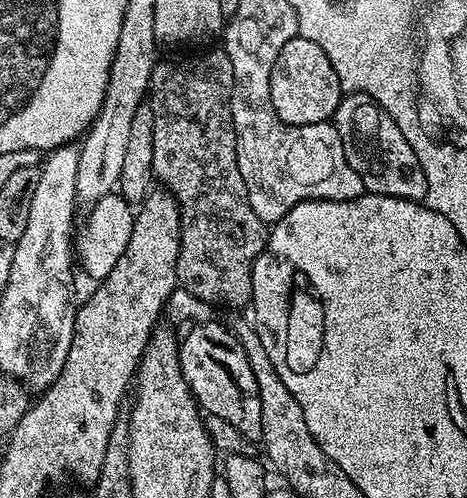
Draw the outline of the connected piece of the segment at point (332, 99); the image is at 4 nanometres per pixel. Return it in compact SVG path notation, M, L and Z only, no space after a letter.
M291 38L278 54L278 60L274 60L270 76L270 100L278 117L291 126L326 122L335 115L341 97L338 72L334 72L334 64L330 64L324 49L314 40Z

